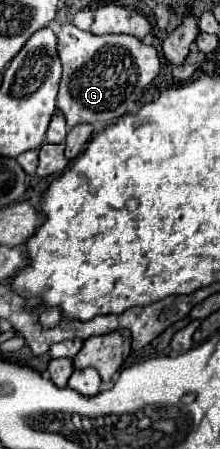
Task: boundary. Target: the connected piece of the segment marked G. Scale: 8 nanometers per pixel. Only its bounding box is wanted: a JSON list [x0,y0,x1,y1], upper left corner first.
[56,23,160,129]

